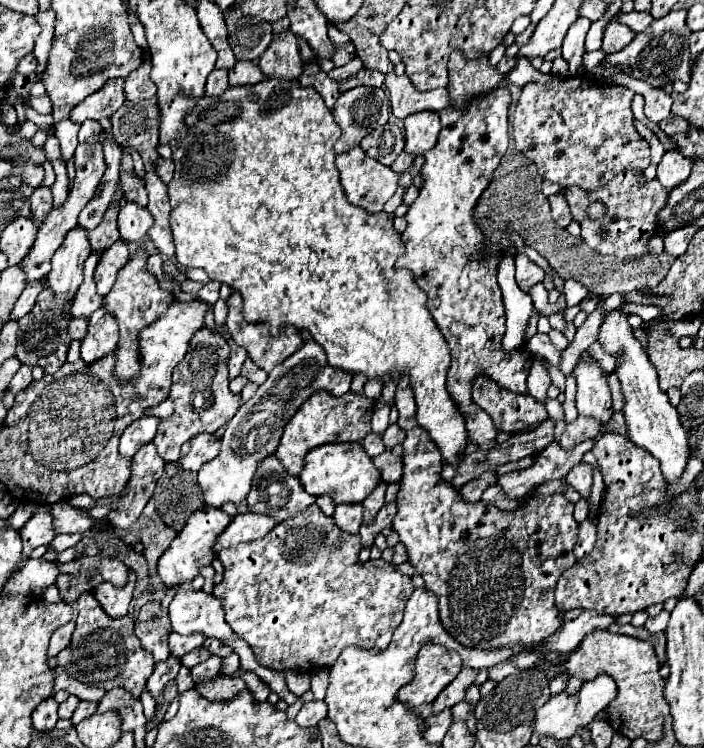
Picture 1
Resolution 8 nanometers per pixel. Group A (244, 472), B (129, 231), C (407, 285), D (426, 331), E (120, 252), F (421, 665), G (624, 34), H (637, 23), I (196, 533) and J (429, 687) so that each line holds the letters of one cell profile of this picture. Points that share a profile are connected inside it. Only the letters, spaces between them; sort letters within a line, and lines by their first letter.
A
B
C D
E
F J
G
H
I

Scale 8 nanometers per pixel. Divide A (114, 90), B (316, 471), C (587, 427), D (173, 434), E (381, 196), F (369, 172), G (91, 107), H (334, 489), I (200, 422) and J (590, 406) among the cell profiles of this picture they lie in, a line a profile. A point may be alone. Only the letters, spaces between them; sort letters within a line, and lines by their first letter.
A G
B H
C
D I
E F
J

